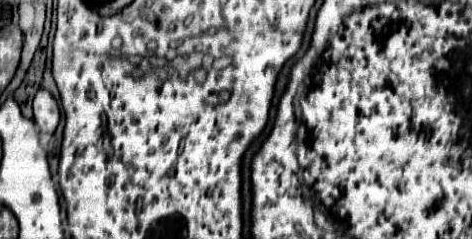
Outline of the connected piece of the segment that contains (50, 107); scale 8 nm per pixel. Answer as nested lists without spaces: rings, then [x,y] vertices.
[[[40,89],[34,95],[32,107],[34,107],[36,127],[42,133],[54,133],[58,127],[58,121],[60,121],[60,109],[58,109],[58,103],[54,101],[54,97],[46,89]]]

